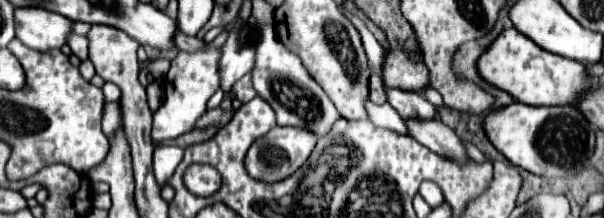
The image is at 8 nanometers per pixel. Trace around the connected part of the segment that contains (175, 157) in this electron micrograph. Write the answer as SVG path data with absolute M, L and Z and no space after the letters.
M164 145L154 149L154 175L160 187L164 187L168 179L174 175L182 157L184 157L184 149L176 145Z

